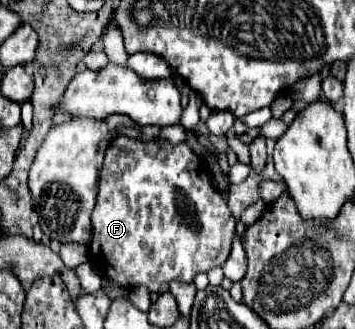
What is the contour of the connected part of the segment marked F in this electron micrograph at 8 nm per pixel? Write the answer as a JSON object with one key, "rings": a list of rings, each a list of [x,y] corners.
{"rings":[[[117,137],[107,147],[105,163],[103,163],[101,177],[99,177],[99,197],[97,197],[97,205],[93,209],[93,239],[91,239],[91,245],[89,245],[89,253],[91,253],[93,265],[99,271],[103,271],[107,277],[111,277],[115,283],[119,283],[121,287],[133,289],[137,285],[147,285],[151,293],[157,293],[163,283],[169,283],[173,279],[181,279],[183,283],[189,283],[189,281],[195,279],[195,275],[207,273],[213,267],[221,267],[231,253],[231,241],[233,241],[233,235],[235,235],[235,217],[231,215],[231,211],[227,207],[227,201],[211,185],[209,167],[185,143],[177,145],[177,147],[169,147],[169,151],[163,149],[161,153],[159,153],[159,149],[157,149],[157,153],[147,153],[147,151],[141,151],[139,147],[141,145],[135,139],[129,139],[129,137]]]}

